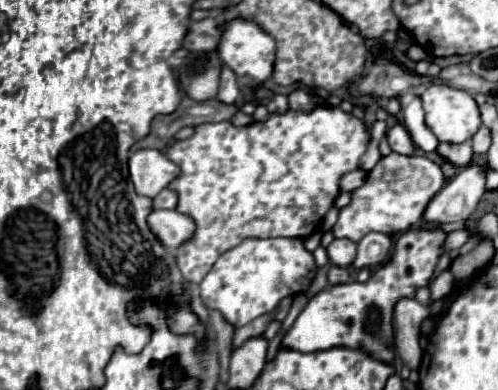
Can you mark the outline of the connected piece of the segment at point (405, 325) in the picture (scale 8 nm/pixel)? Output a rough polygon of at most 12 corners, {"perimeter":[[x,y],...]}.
{"perimeter":[[404,297],[394,307],[396,349],[410,369],[418,369],[420,323],[430,305]]}

